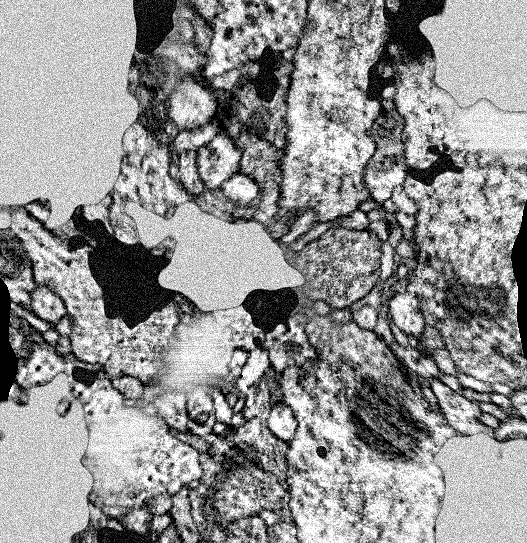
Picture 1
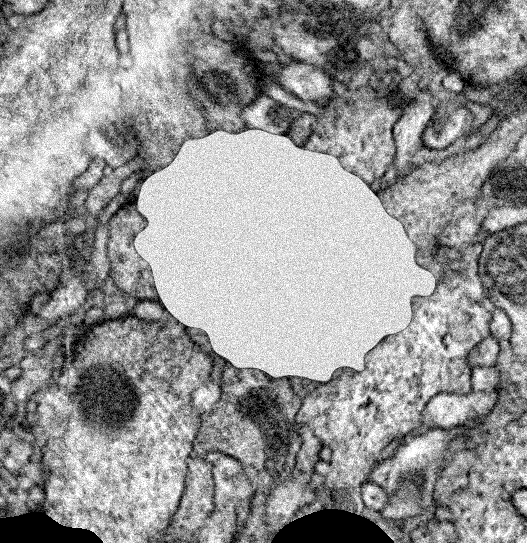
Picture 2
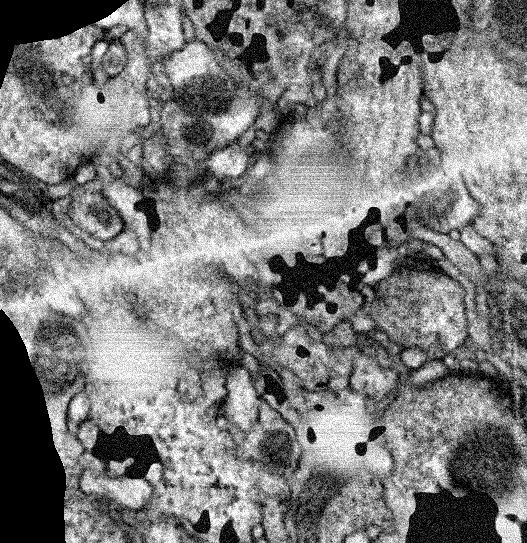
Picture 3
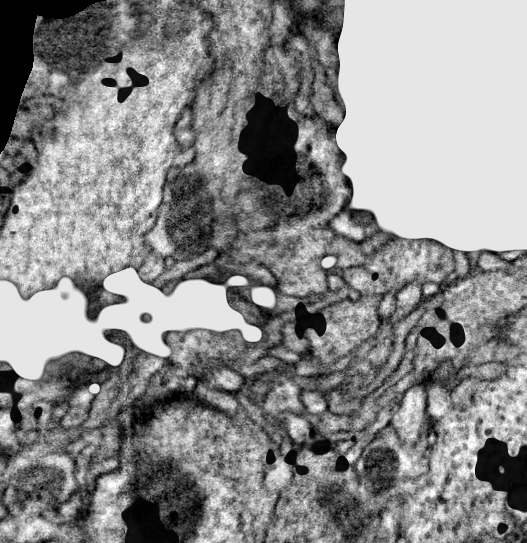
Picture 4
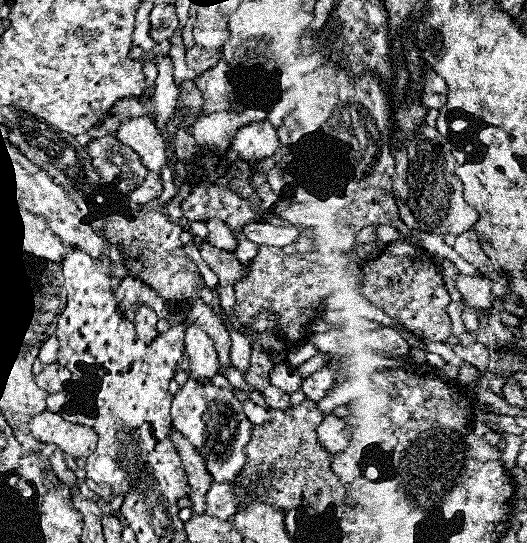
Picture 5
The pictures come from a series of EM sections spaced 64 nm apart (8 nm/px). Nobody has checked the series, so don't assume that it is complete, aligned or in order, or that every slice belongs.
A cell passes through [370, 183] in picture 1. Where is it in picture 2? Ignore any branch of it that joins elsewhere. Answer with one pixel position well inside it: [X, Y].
[112, 137]

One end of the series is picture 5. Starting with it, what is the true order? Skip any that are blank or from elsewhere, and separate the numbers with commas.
5, 4, 3, 2, 1

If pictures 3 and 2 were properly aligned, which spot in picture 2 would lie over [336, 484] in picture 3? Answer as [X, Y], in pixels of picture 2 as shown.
[249, 410]

